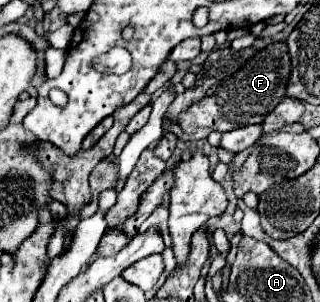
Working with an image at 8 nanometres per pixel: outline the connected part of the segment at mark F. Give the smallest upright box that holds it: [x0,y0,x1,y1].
[163,41,291,141]

